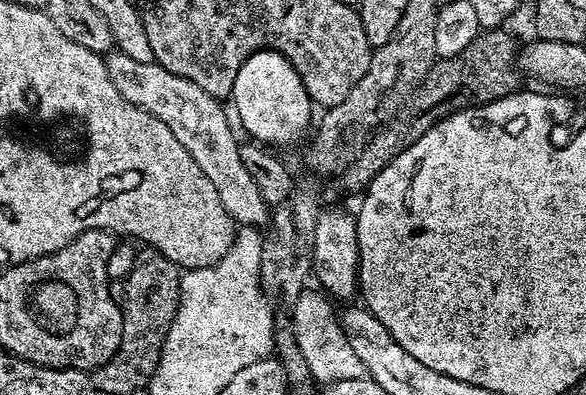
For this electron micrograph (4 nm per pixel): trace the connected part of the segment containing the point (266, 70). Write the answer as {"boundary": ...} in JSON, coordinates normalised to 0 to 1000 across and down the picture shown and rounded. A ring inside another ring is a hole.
{"boundary":[[[435,129],[406,162],[399,182],[398,261],[415,327],[427,339],[422,344],[447,367],[474,375],[486,362],[502,362],[529,311],[529,238],[519,225],[505,175],[468,129]]]}

